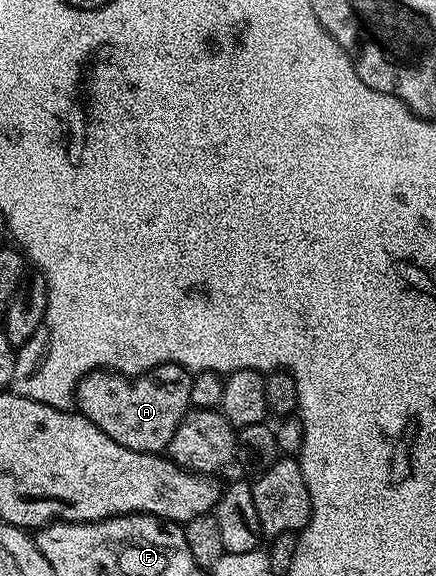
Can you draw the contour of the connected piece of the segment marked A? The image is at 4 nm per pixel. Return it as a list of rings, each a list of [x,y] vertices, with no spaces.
[[[161,364],[153,370],[147,370],[131,379],[128,376],[119,376],[113,370],[95,370],[89,372],[78,384],[76,393],[76,408],[83,416],[87,416],[91,422],[112,442],[120,442],[128,450],[137,452],[153,452],[162,454],[167,451],[180,426],[180,422],[191,411],[190,395],[192,394],[192,376],[186,369],[178,364]]]

